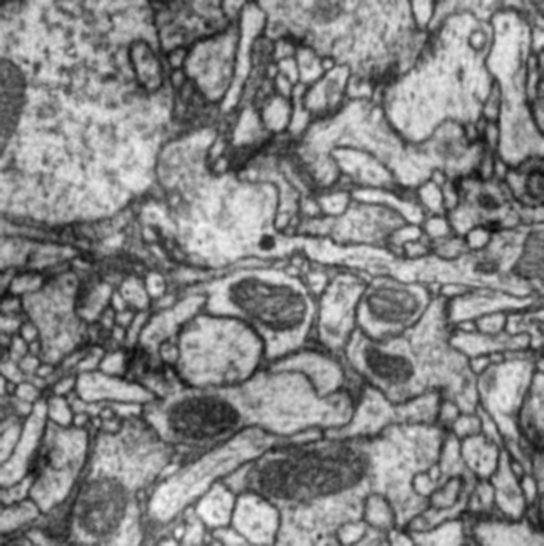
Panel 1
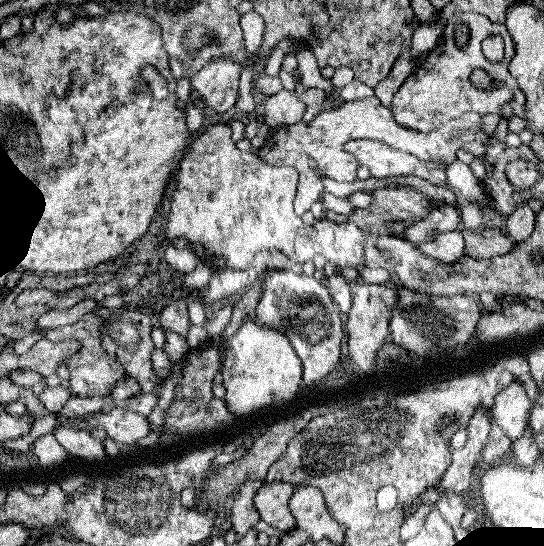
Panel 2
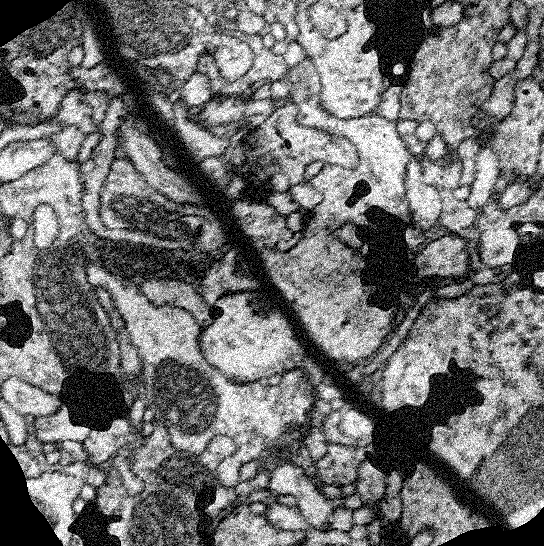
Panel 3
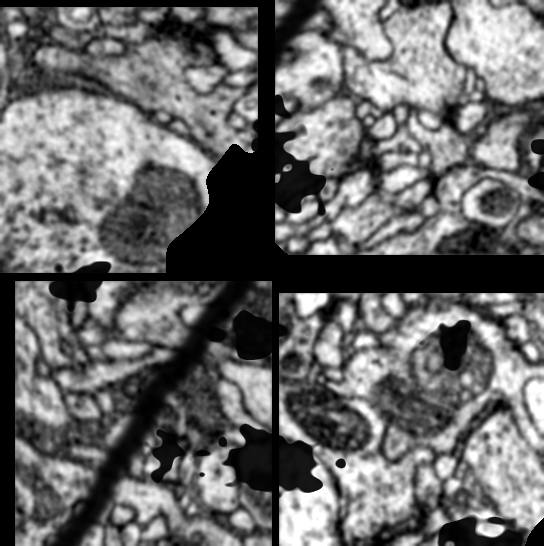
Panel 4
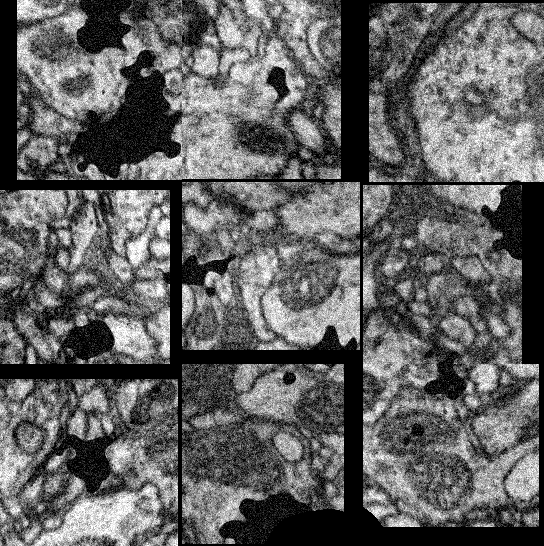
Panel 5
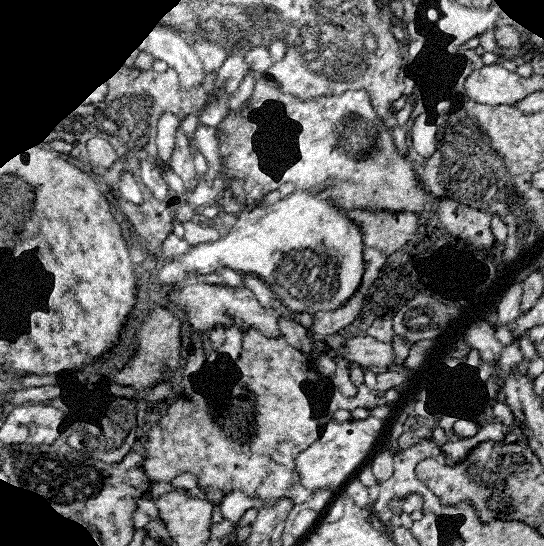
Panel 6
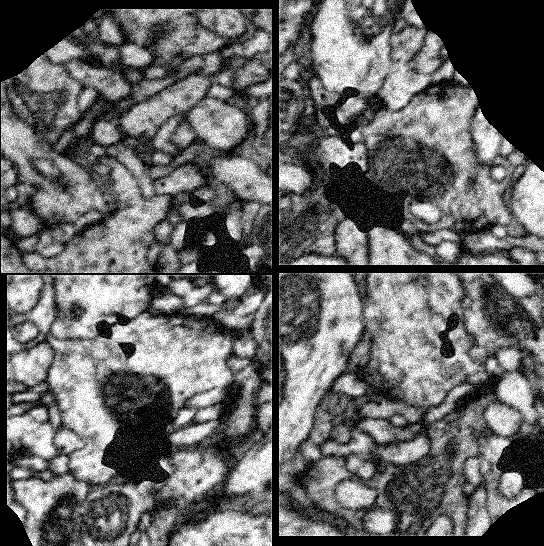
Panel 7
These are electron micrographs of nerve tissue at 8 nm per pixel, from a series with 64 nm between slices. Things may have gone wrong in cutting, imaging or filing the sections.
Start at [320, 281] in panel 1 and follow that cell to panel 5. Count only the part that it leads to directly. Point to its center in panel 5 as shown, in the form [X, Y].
[224, 288]

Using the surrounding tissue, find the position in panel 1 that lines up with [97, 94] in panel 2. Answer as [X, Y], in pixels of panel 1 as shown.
[88, 61]

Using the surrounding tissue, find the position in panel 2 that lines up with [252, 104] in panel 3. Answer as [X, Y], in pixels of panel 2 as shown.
[473, 185]

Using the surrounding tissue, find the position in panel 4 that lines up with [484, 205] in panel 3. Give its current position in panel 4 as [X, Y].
[437, 172]

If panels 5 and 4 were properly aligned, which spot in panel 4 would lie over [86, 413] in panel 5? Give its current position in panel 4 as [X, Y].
[109, 345]

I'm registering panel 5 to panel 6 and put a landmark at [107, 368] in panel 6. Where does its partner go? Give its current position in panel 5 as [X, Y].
[408, 94]

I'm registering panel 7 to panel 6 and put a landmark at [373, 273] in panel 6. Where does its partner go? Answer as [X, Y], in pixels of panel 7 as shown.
[310, 245]

